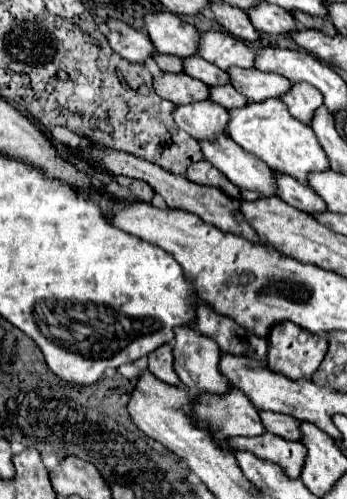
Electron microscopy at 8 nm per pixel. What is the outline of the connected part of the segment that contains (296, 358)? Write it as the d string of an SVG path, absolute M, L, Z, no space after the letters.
M289 320L275 324L267 336L267 342L269 368L291 380L311 376L327 352L325 336L319 338Z

